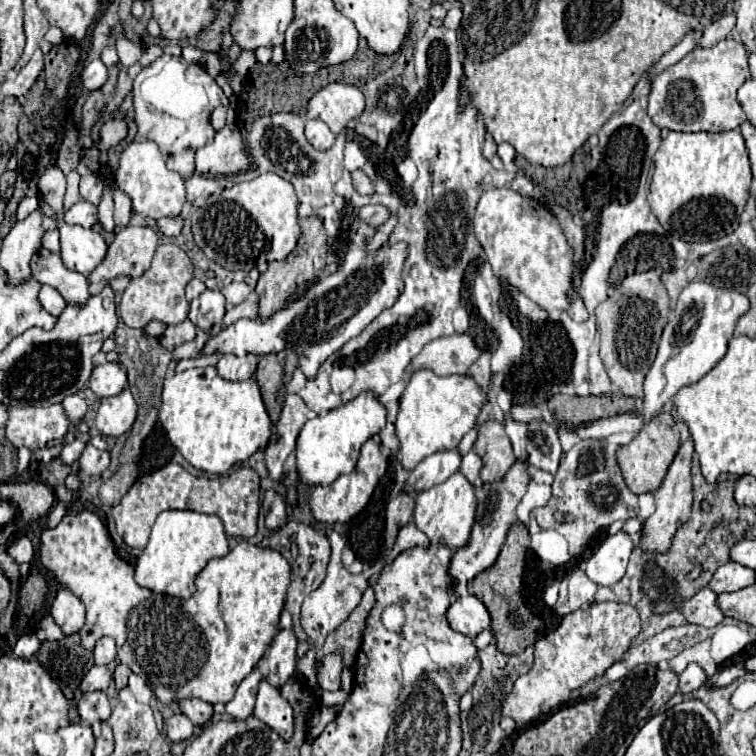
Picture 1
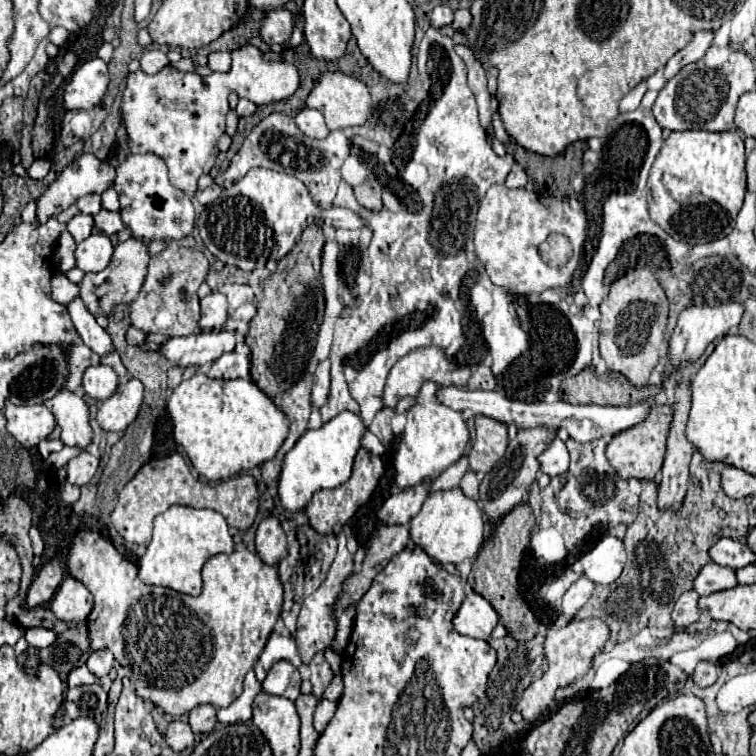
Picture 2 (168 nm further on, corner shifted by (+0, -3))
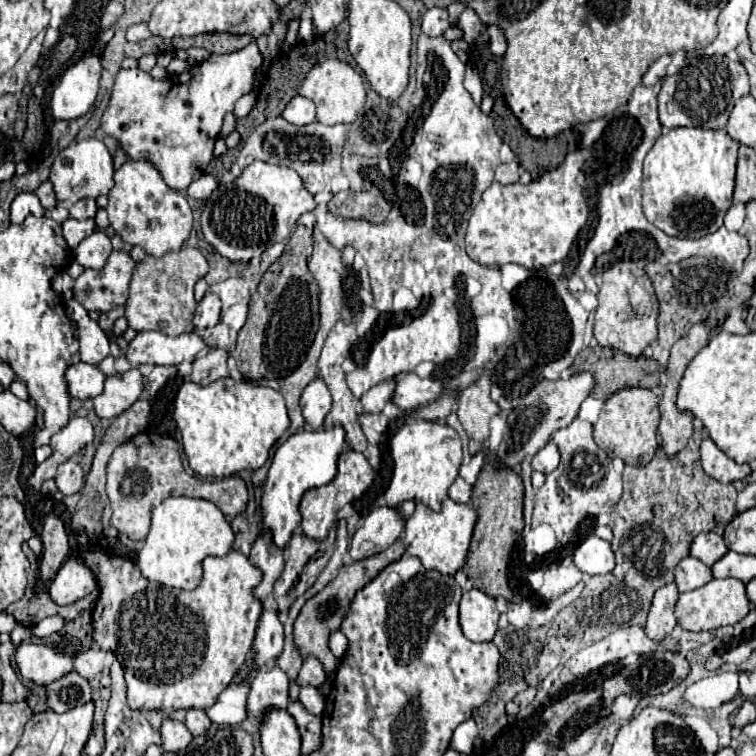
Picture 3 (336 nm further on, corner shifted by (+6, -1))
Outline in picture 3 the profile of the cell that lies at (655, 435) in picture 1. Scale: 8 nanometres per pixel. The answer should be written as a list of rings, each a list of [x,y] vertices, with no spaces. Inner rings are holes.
[[[623,389],[611,395],[599,415],[599,421],[595,423],[595,443],[611,457],[623,459],[627,465],[645,467],[659,443],[657,443],[657,427],[659,427],[659,399],[649,389]]]

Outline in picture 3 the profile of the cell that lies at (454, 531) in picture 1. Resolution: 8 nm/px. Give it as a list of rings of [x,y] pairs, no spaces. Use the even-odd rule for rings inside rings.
[[[445,497],[441,511],[433,511],[425,503],[417,503],[415,513],[405,523],[401,539],[407,547],[407,553],[419,557],[425,569],[437,569],[443,575],[453,575],[465,563],[475,523],[477,513],[471,503],[455,503],[451,497]]]

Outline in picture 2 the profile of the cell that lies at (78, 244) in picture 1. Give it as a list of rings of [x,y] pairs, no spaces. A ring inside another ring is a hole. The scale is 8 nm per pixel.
[[[93,233],[85,241],[81,241],[75,251],[77,267],[83,269],[85,273],[103,271],[109,265],[111,255],[113,255],[111,239],[103,233]]]

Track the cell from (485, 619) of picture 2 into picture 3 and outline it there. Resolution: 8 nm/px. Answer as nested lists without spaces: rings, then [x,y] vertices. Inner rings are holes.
[[[471,589],[463,593],[459,603],[459,625],[467,639],[483,643],[491,641],[497,631],[499,611],[495,599],[485,595],[479,589]]]

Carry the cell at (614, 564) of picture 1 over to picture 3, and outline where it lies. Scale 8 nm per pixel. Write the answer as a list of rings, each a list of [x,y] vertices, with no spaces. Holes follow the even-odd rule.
[[[597,535],[587,537],[575,551],[575,565],[587,575],[605,575],[615,567],[615,555],[611,543],[599,539]]]

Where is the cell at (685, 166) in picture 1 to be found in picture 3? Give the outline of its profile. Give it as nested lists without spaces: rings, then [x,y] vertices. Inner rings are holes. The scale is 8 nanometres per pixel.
[[[677,127],[665,131],[645,157],[643,165],[643,213],[663,233],[679,239],[699,239],[715,233],[723,227],[723,217],[731,207],[735,187],[739,143],[727,135],[725,129],[701,129],[701,127]]]

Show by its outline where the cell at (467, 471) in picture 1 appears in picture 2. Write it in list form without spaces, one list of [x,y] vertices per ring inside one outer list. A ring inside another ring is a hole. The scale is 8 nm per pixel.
[[[467,471],[467,473],[463,475],[463,479],[461,479],[461,483],[459,483],[459,489],[465,493],[465,497],[475,499],[475,501],[479,499],[479,493],[477,493],[479,481],[477,481],[477,477],[475,477],[473,471]]]

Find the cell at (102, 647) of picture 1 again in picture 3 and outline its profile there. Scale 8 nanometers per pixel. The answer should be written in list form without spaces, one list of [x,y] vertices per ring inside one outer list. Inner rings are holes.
[[[91,647],[85,653],[79,653],[75,657],[75,671],[85,677],[85,679],[93,679],[95,675],[101,673],[101,669],[105,667],[105,651]]]

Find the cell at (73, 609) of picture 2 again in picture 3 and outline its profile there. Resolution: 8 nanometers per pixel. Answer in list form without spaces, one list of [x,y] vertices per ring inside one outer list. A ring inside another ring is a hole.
[[[69,557],[49,585],[49,595],[57,605],[71,605],[87,597],[97,587],[91,571],[79,563],[77,557]]]

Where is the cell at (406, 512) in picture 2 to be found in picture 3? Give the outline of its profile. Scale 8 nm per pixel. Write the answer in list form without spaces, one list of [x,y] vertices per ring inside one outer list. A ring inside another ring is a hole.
[[[387,505],[373,509],[363,519],[363,525],[355,531],[351,539],[349,545],[351,559],[359,561],[383,551],[383,547],[389,547],[397,537],[401,537],[403,527],[405,519],[401,517],[399,509]]]

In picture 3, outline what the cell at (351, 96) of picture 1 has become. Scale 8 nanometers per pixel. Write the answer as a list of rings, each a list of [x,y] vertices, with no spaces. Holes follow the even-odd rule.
[[[329,59],[315,65],[305,75],[299,87],[299,95],[311,99],[317,105],[317,121],[323,125],[353,123],[365,105],[365,85],[361,75],[349,63],[343,63],[337,59]]]

